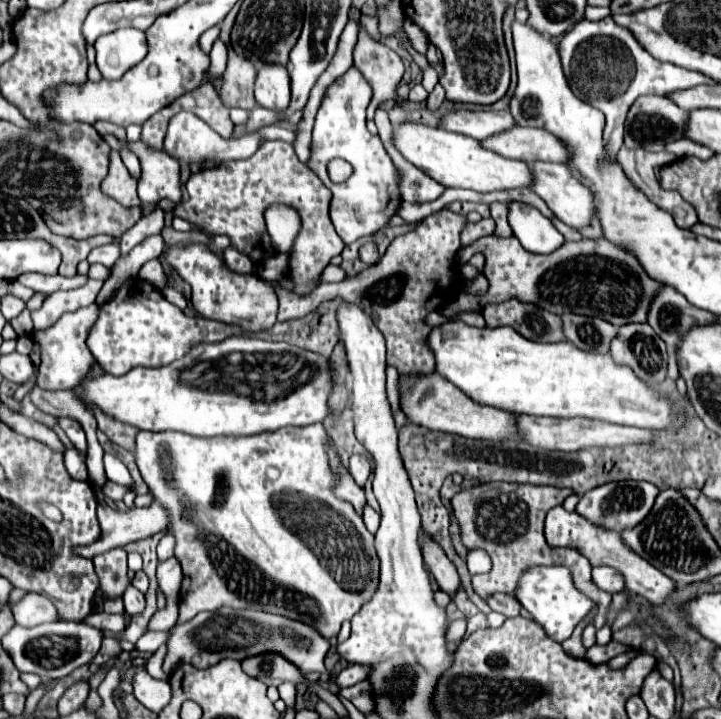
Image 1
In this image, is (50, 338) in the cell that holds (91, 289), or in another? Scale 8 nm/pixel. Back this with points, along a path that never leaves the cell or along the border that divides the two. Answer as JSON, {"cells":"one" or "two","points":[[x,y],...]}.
{"cells":"two","points":[[34,332],[49,329],[65,313],[72,313],[77,311],[77,309],[82,309],[96,303]]}

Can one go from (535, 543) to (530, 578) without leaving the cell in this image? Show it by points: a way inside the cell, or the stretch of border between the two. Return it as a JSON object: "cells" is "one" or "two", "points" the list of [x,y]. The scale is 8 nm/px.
{"cells":"two","points":[[512,594],[515,583],[518,581],[518,574],[525,570],[526,566],[563,564],[572,569],[575,585],[595,601],[596,604]]}

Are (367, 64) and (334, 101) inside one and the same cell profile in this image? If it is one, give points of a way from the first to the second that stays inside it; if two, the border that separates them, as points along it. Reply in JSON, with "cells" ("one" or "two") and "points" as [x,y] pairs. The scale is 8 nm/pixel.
{"cells":"two","points":[[354,66],[358,69],[358,72],[362,73],[362,76],[369,82],[370,88],[372,89],[372,99],[366,110],[367,120]]}

